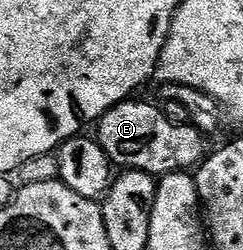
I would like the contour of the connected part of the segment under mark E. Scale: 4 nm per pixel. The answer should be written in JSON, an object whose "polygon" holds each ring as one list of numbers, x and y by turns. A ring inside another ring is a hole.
{"polygon":[[137,100,119,102,96,122,95,140,103,147,114,166,125,171,138,169,158,179,169,173,183,173,200,166,207,156,206,134,190,124,171,123,171,119,167,119,167,115,163,115,156,104,148,105,145,101]]}

